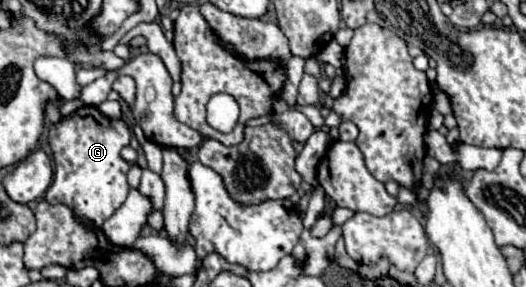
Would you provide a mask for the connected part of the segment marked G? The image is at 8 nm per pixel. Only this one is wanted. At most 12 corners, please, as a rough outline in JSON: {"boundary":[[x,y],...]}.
{"boundary":[[86,105],[48,127],[64,203],[100,227],[126,201],[132,131]]}

